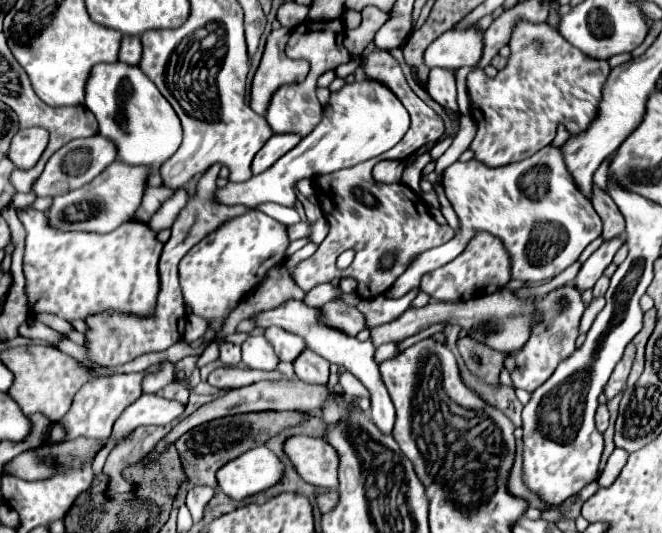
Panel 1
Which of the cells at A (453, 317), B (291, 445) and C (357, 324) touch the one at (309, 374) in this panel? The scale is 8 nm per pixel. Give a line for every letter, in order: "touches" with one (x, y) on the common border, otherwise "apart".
A: apart
B: apart
C: apart

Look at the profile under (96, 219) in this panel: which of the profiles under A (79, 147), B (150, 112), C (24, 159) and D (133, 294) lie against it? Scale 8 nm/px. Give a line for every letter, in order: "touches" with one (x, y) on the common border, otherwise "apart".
A: touches (85, 183)
B: touches (134, 165)
C: apart
D: touches (82, 231)

